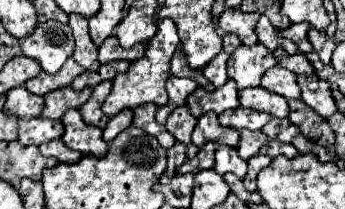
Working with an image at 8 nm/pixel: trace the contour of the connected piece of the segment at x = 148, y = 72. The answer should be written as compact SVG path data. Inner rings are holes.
M162 19L158 23L158 31L156 35L150 39L150 43L146 45L146 53L142 59L130 63L130 69L126 73L118 73L114 77L114 87L110 91L110 95L106 97L104 105L102 105L102 111L112 117L116 113L120 113L122 109L136 109L138 105L144 105L144 103L154 103L154 105L166 105L168 103L168 95L166 95L166 79L170 77L170 59L174 55L174 51L178 49L180 45L180 39L178 39L178 33L176 33L176 25L174 21L170 19Z

